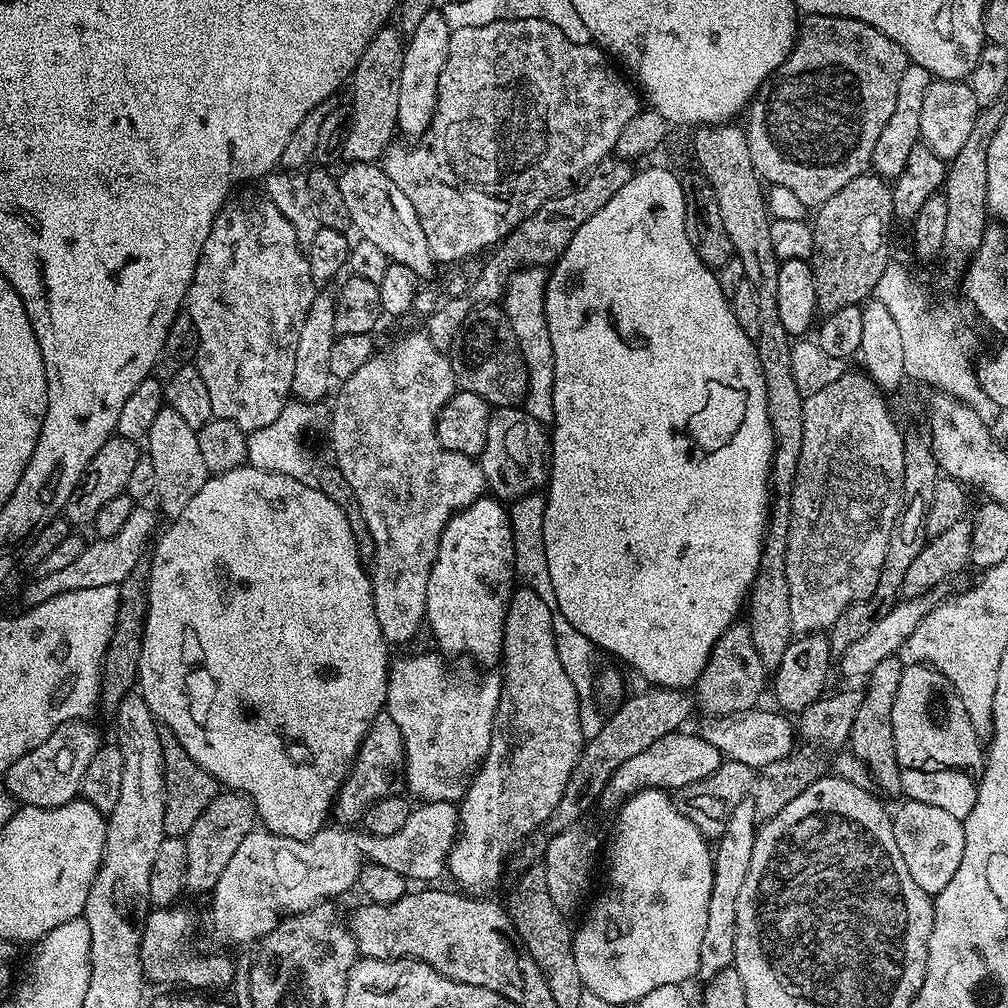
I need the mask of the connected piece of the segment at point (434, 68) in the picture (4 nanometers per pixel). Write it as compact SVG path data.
M433 10L422 17L422 22L418 22L418 30L407 37L402 58L402 78L398 82L396 127L411 138L420 137L434 118L434 110L438 106L438 78L442 66L446 66L452 30L443 11Z

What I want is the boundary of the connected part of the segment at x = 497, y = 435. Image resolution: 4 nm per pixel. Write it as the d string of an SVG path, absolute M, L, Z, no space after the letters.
M523 407L496 408L489 415L486 442L478 463L488 483L487 491L501 502L539 493L548 483L552 445L550 432Z

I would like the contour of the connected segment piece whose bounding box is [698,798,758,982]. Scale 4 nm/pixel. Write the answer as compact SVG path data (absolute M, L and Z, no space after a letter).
M751 798L738 802L734 806L734 814L726 822L723 836L715 841L712 854L712 889L710 890L710 906L706 910L706 934L702 934L702 954L700 955L699 979L706 982L718 974L718 970L733 967L736 959L736 927L738 926L738 894L742 890L742 882L746 882L746 874L750 874L750 858L754 858L754 842L758 831L758 809Z

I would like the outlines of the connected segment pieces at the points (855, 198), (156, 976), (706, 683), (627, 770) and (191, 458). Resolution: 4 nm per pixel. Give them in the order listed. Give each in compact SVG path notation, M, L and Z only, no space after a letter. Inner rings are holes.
M875 174L854 178L815 212L816 220L811 221L814 252L810 263L816 283L816 310L829 316L834 310L842 310L842 306L863 305L873 295L889 264L888 231L894 225L889 181Z
M169 906L166 908L156 908L152 910L152 913L149 914L148 917L145 918L144 924L142 920L142 931L140 933L140 965L144 967L144 975L147 977L149 981L152 980L156 984L181 984L181 989L184 990L208 990L204 988L224 988L228 983L232 980L232 960L228 956L203 956L200 952L195 952L192 949L192 935L196 932L196 920L191 916L190 913L187 912L186 909L180 908L181 906Z
M747 623L732 624L718 638L704 673L695 682L695 707L699 711L701 708L705 717L740 716L744 712L753 711L764 692L764 675L766 669L762 658L758 658L758 650L754 648L754 638Z
M688 730L671 732L666 734L666 738L658 738L658 742L646 746L642 754L634 754L634 758L622 762L622 766L614 770L610 782L605 786L599 803L616 810L633 792L641 792L644 788L675 790L714 774L714 770L718 770L721 763L720 751L710 746L710 742L703 740L699 734L692 733L691 736Z
M165 406L154 418L146 437L146 455L150 462L154 462L154 496L155 499L160 499L159 511L172 520L180 516L186 502L190 502L190 498L202 490L210 475L206 462L202 462L202 449L198 446L196 434L197 429L191 428L178 415L178 410Z

